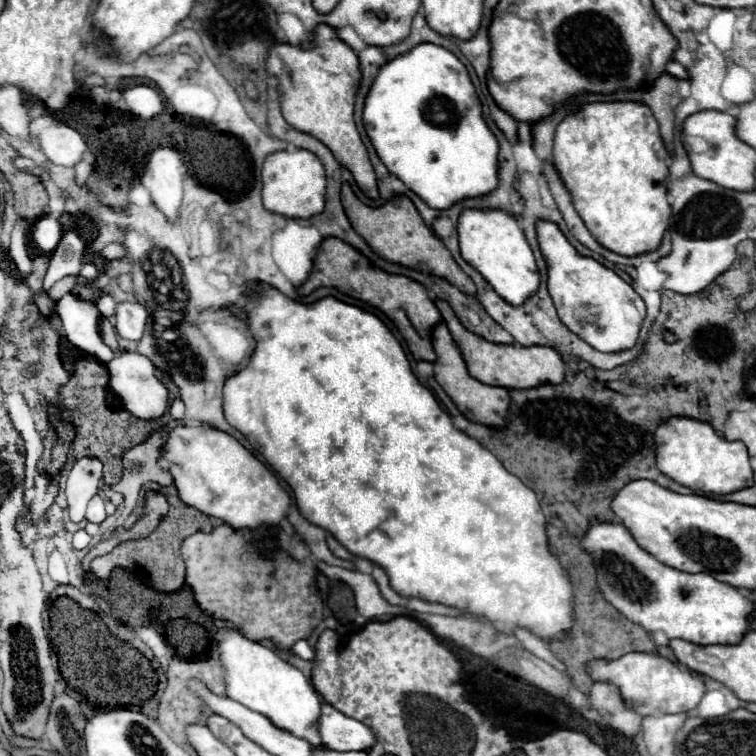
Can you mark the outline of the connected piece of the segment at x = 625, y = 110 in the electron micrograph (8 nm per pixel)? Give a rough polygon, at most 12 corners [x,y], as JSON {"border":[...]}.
{"border":[[591,103],[553,165],[591,235],[659,249],[671,205],[651,109]]}

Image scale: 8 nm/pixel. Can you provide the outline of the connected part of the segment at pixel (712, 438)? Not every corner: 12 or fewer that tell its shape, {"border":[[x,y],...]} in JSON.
{"border":[[709,423],[657,429],[659,471],[693,491],[753,483],[747,447]]}

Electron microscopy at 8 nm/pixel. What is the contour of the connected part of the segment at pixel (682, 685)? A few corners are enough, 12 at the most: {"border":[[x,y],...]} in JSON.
{"border":[[655,653],[595,659],[593,679],[639,715],[685,713],[703,677]]}

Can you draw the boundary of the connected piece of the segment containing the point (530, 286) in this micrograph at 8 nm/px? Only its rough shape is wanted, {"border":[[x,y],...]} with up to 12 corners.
{"border":[[467,209],[463,259],[517,307],[541,275],[517,219]]}

